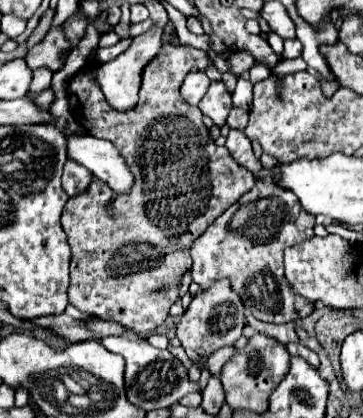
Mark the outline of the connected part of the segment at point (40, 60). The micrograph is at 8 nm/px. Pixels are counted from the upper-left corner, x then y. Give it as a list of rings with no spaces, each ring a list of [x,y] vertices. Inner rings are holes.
[[[55,27],[45,35],[45,39],[41,43],[37,43],[35,47],[29,49],[25,61],[27,61],[27,65],[31,65],[31,69],[47,65],[51,71],[57,71],[61,67],[59,55],[65,49],[71,49],[71,45],[65,41],[65,35],[61,33],[61,27]]]

